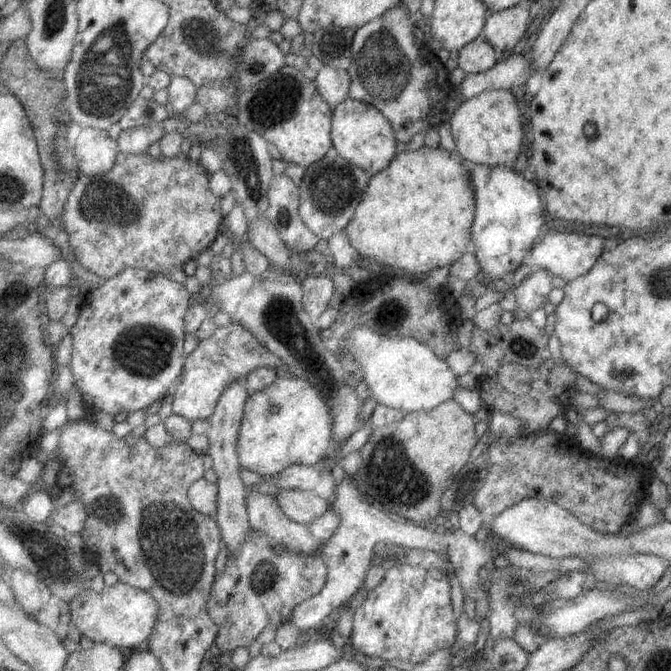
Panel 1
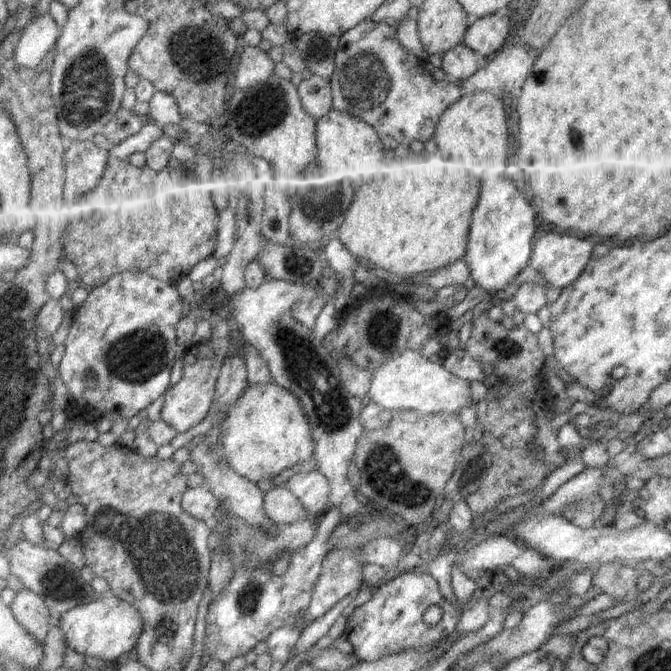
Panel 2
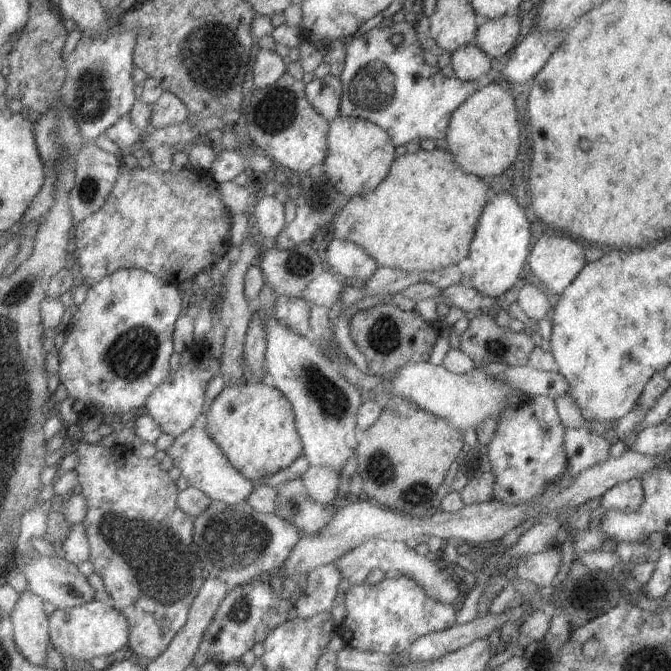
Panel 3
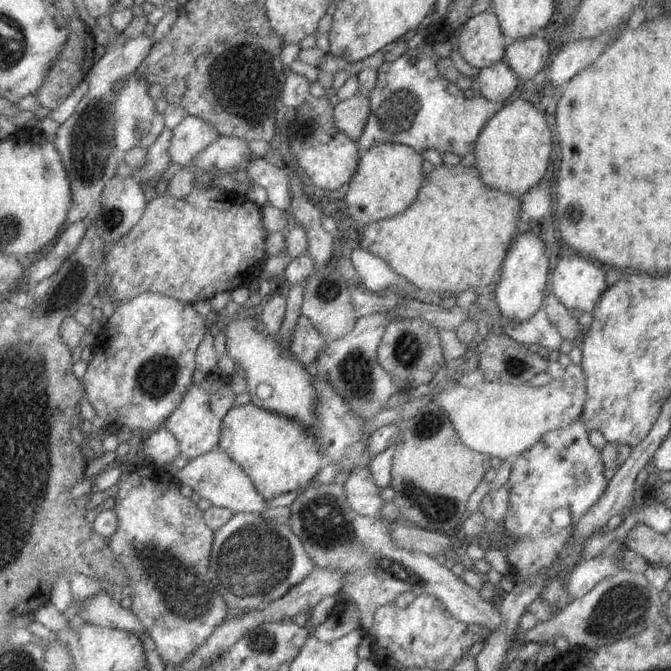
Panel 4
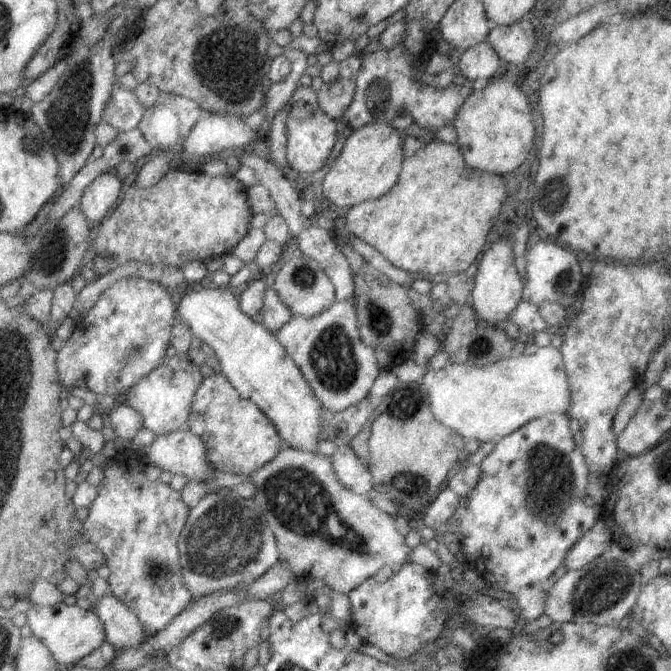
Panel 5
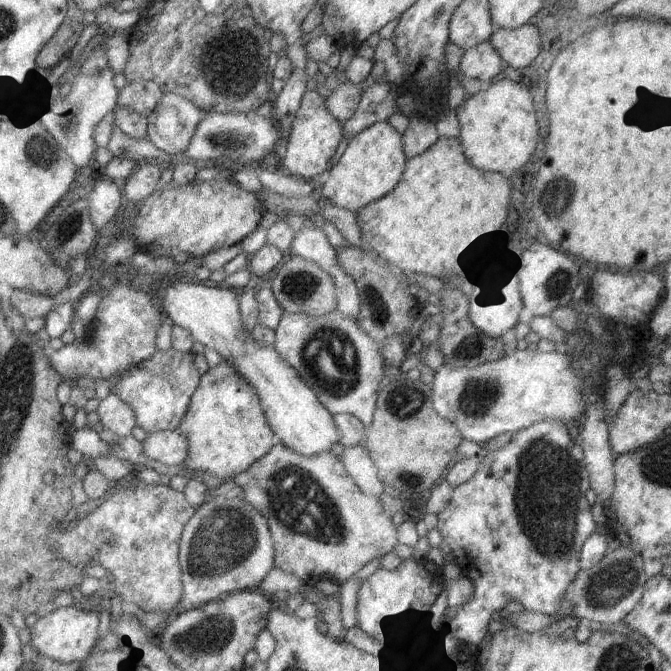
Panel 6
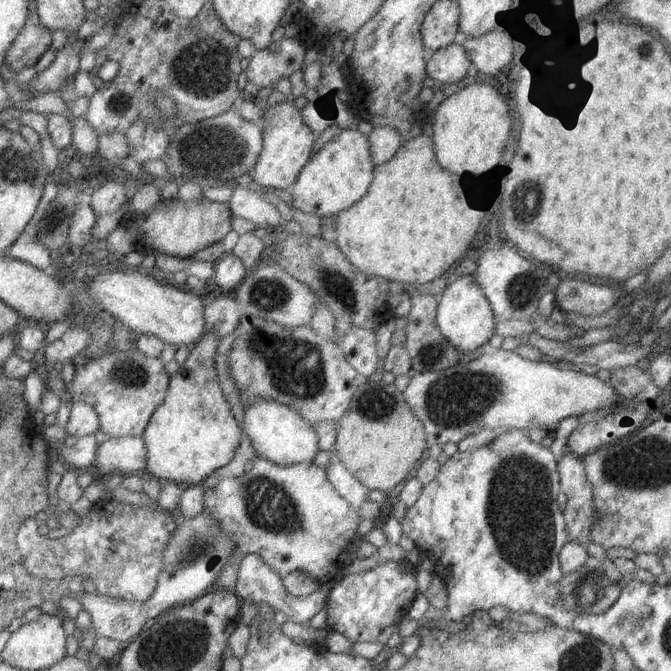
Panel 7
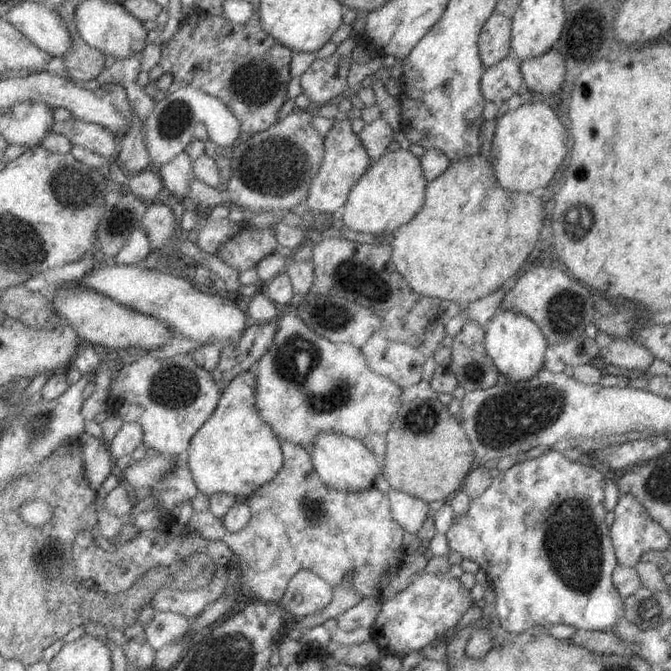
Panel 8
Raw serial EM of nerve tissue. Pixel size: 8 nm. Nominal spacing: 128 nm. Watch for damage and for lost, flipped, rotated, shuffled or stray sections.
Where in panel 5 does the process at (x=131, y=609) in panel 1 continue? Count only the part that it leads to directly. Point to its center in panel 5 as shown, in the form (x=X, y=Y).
(x=73, y=633)

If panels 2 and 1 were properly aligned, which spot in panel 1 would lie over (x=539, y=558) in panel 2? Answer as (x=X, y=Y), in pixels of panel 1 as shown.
(x=546, y=555)

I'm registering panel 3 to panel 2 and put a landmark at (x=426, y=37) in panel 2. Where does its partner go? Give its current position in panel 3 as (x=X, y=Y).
(x=430, y=37)

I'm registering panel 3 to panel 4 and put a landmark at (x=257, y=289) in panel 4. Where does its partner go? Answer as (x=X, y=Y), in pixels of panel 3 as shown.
(x=233, y=268)

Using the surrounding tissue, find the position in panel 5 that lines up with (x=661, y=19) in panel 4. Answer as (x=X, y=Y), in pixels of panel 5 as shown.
(x=640, y=2)

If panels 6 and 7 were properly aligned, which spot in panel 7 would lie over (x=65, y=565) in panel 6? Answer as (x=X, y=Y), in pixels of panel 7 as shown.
(x=38, y=573)

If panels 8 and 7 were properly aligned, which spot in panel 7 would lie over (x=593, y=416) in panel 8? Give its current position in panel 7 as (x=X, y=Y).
(x=544, y=398)

